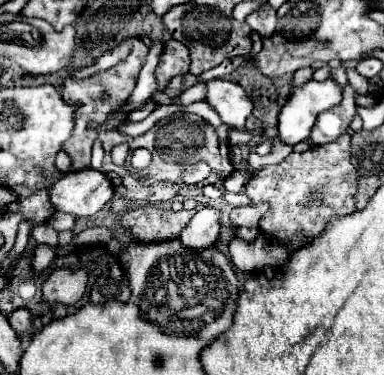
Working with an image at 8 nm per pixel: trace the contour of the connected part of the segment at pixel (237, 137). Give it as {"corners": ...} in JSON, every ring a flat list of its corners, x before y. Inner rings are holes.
{"corners":[[230,129,228,140,229,143,234,146,247,145,254,135,262,135,262,133,262,130,255,130,252,133,247,133,246,131]]}

